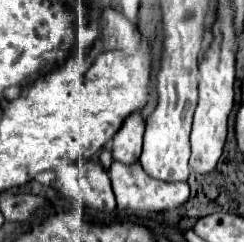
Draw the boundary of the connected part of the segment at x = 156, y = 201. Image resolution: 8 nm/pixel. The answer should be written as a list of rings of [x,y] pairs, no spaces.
[[[112,161],[110,169],[110,181],[116,195],[118,209],[134,209],[134,211],[164,211],[182,205],[190,197],[188,183],[162,183],[160,179],[150,179],[146,171],[142,171],[140,163],[124,165],[118,161]]]

